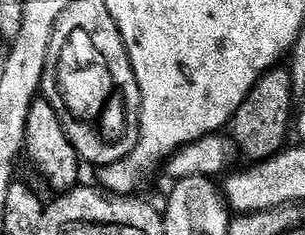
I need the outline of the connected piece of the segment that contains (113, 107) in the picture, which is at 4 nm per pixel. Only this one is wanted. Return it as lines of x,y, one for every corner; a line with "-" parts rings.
94,16
86,25
90,32
94,32
94,36
98,36
98,48
106,48
106,56
110,56
110,64
106,64
106,68
110,68
110,96
106,96
106,100
102,100
102,108
98,108
98,112
86,120
86,148
82,148
82,140
70,140
85,163
88,161
99,168
107,168
126,160
128,154
134,152
141,136
142,92
119,28
110,32
110,24
113,22
114,19
106,20
106,16
102,16
100,21
98,16

